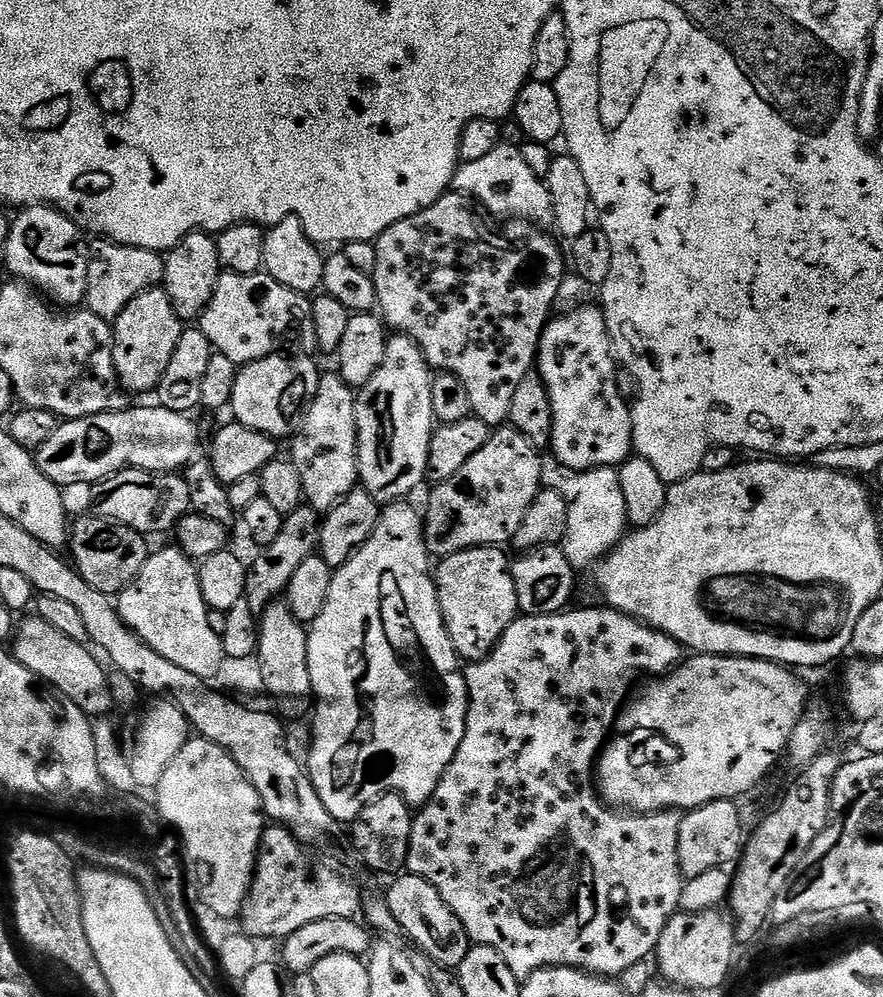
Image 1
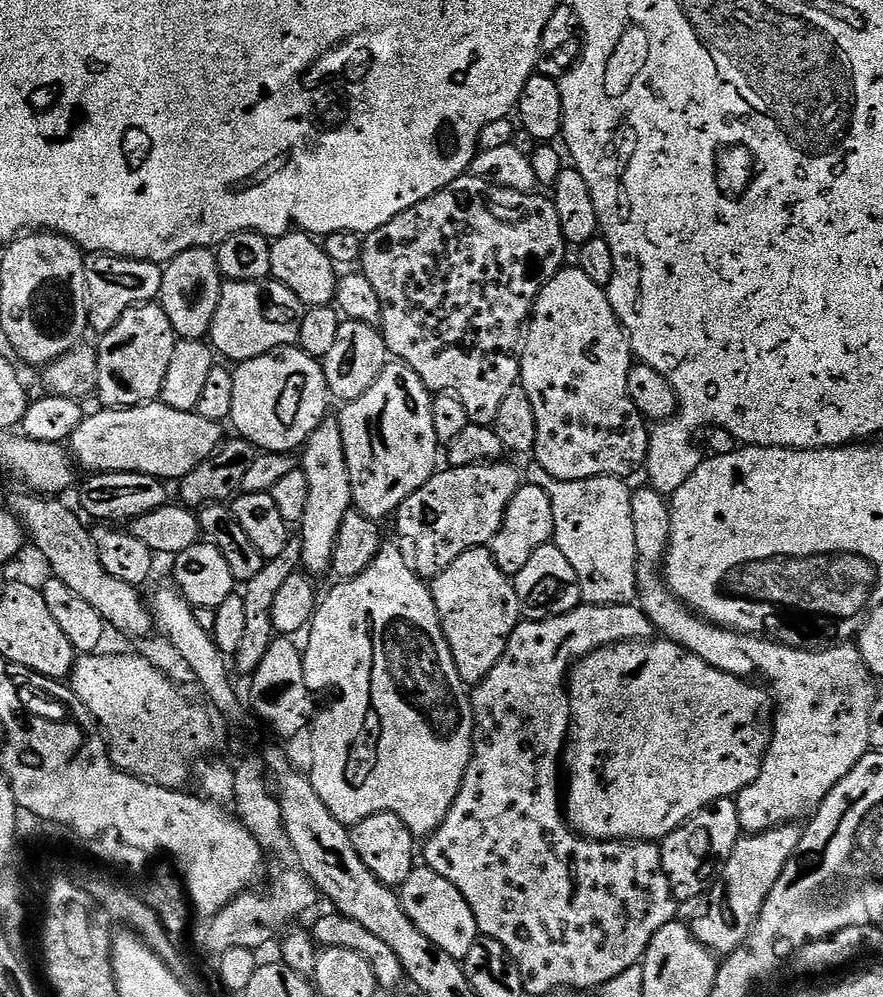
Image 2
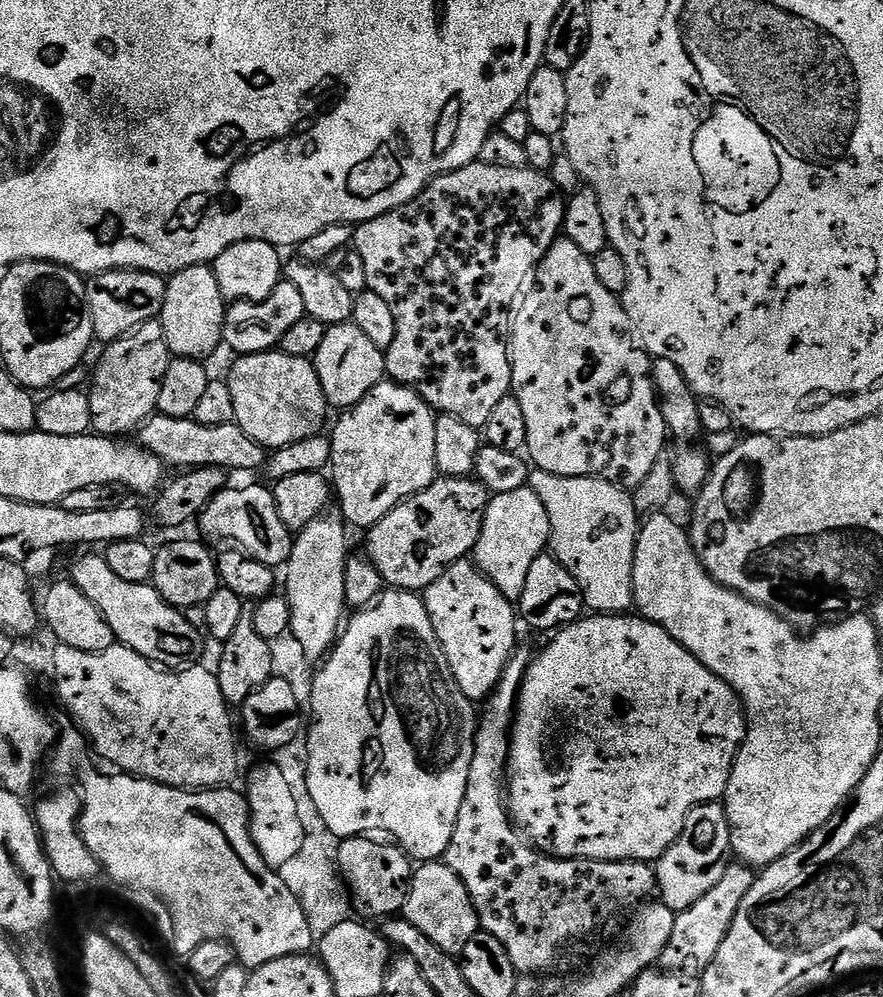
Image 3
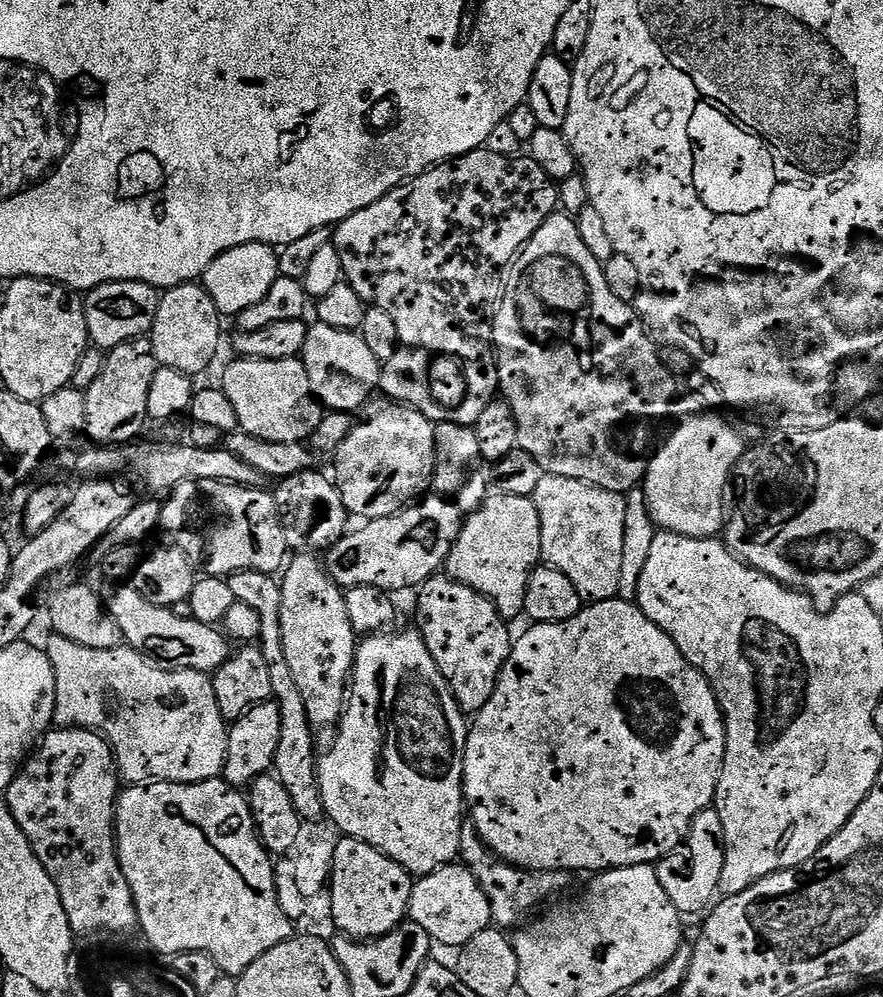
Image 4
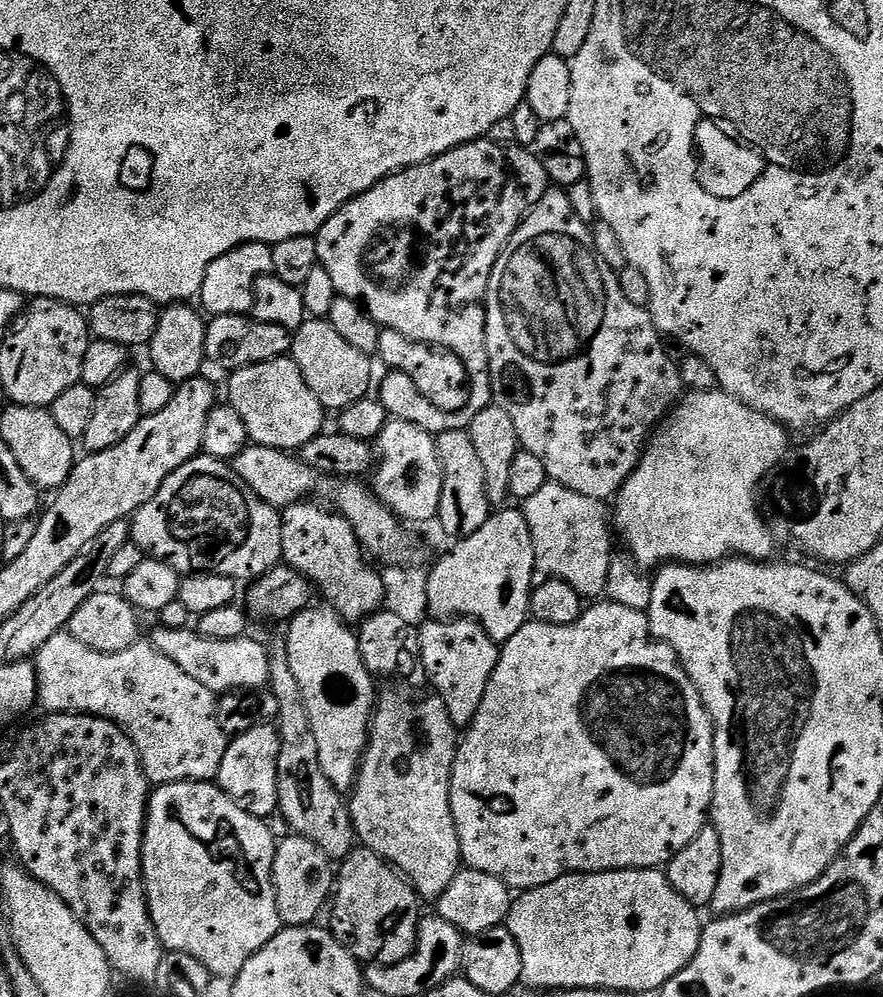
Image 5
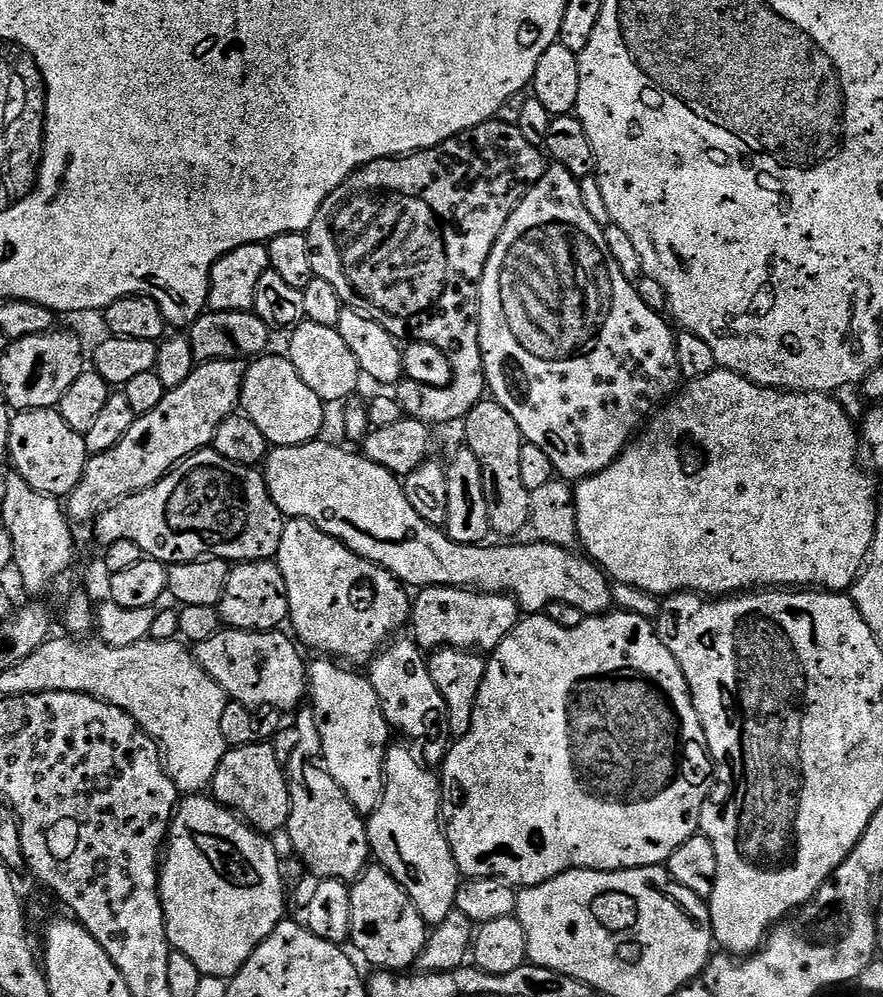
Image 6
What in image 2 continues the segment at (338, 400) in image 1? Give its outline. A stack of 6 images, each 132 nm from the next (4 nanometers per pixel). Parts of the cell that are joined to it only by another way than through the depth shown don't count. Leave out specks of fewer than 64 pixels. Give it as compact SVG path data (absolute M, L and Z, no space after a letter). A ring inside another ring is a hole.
M325 418L310 434L304 443L299 467L306 474L306 483L310 485L310 494L306 497L306 514L302 514L298 525L298 539L302 542L303 571L308 574L327 573L332 567L334 546L338 530L342 527L342 518L353 511L352 491L350 490L350 470L346 466L346 450L342 446L342 430L336 418Z

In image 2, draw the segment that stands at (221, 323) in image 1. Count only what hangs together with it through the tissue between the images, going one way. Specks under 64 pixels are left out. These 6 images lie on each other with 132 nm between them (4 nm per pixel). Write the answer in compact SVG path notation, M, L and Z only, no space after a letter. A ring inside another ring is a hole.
M274 279L254 282L230 280L220 285L218 310L214 310L210 343L223 359L225 356L232 360L228 362L265 356L267 352L283 350L299 341L301 315L300 299Z

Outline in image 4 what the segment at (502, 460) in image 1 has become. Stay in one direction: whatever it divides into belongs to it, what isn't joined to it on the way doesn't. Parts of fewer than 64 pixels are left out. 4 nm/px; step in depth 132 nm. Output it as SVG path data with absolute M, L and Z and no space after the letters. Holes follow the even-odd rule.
M439 494L425 495L419 502L386 518L367 521L357 532L349 531L333 548L327 549L328 574L339 588L345 590L374 586L397 594L403 588L419 589L447 565L448 555L464 522L460 507L451 500Z

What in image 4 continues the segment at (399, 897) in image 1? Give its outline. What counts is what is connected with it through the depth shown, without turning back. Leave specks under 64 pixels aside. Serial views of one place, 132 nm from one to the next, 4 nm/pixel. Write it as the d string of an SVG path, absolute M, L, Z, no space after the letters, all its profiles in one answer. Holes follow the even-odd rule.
M460 862L442 866L430 874L419 877L413 883L408 916L411 923L422 926L422 930L426 930L426 934L430 934L430 938L437 945L445 944L446 947L453 948L453 950L463 948L465 944L470 942L470 938L474 938L474 934L482 934L482 930L486 930L493 923L490 902L482 890L478 878L474 878L471 870Z

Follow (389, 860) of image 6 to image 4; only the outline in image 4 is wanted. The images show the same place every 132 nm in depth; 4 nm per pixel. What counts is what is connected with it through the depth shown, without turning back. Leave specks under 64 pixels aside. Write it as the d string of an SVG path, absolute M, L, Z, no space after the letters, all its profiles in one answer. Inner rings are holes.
M384 630L379 634L365 636L359 641L356 650L356 665L352 668L350 681L350 695L346 705L346 711L339 725L340 733L332 744L328 753L321 755L318 760L320 774L320 789L322 790L322 802L324 803L324 816L344 836L353 836L356 840L365 840L370 846L384 852L394 862L398 862L411 872L413 877L419 878L438 870L442 866L453 863L460 855L460 839L466 823L466 801L464 798L464 751L468 741L469 721L465 712L460 709L460 703L454 698L446 678L442 678L442 670L438 670L438 662L430 656L430 650L426 648L426 642L421 638L419 631L392 632L396 630Z

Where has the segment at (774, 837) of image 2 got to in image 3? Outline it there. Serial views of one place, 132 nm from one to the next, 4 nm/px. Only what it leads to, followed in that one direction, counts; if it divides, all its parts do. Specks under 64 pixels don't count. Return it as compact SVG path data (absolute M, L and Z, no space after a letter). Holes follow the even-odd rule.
M739 862L733 863L714 885L714 890L702 894L702 898L698 898L694 906L676 913L674 931L670 934L670 942L666 942L662 950L659 967L665 972L679 972L682 976L703 976L710 962L714 962L718 949L722 947L722 942L734 922L734 914L738 914L738 906L742 906L742 898L746 898L756 878L757 873L751 867Z

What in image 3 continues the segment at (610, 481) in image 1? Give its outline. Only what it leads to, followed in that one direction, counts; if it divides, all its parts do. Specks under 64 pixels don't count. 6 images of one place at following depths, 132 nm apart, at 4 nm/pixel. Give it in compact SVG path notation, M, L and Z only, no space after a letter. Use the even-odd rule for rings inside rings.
M539 470L531 473L530 486L534 494L542 498L542 506L546 506L546 514L550 518L551 555L562 562L570 574L574 574L574 582L578 582L582 590L585 609L596 614L631 613L634 608L632 579L638 531L638 513L633 493L597 476L559 476Z

